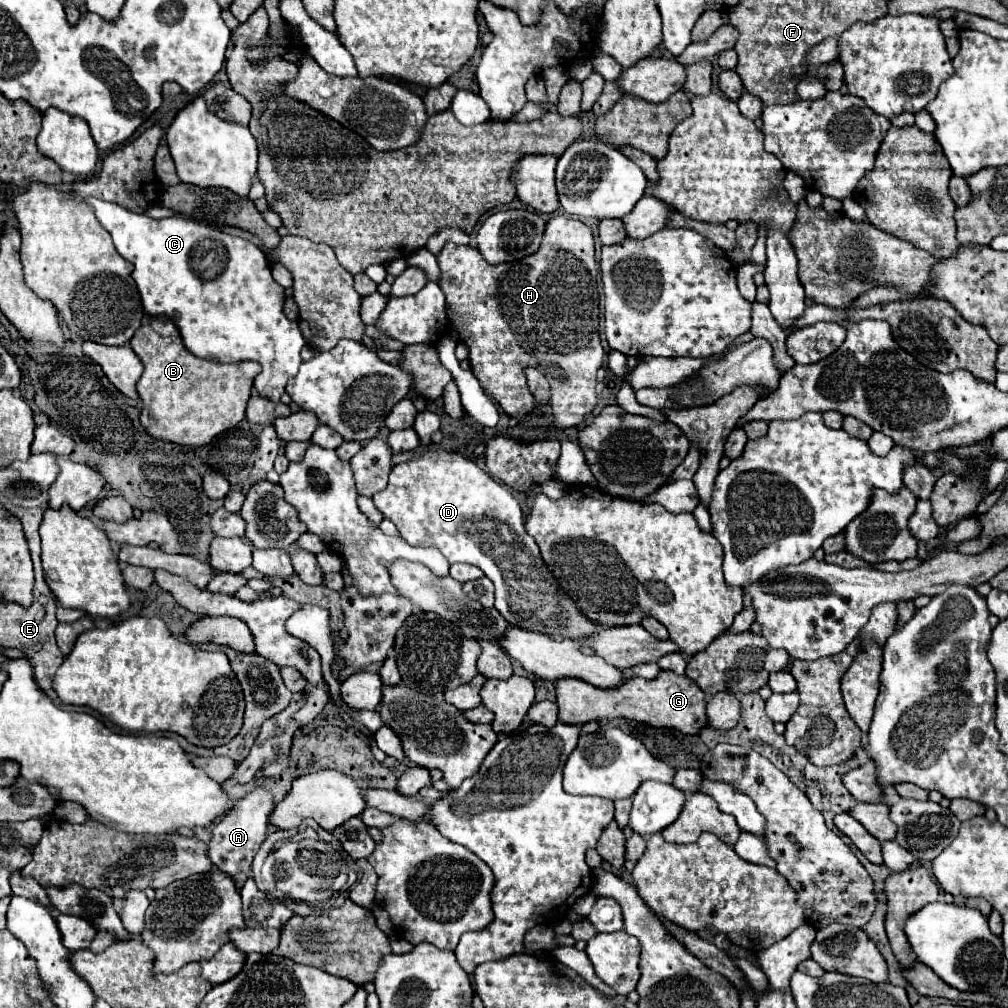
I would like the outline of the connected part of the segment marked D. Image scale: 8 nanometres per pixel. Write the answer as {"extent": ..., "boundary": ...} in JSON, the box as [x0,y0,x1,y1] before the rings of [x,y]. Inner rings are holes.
{"extent":[373,450,597,638],"boundary":[[[429,450],[411,462],[395,464],[389,474],[387,488],[383,492],[377,492],[373,496],[373,502],[383,512],[383,516],[397,526],[403,540],[407,540],[411,546],[435,546],[443,552],[449,564],[465,562],[479,566],[483,574],[495,584],[495,608],[509,624],[561,638],[587,636],[597,628],[577,610],[575,602],[571,602],[563,594],[563,590],[547,570],[535,540],[523,528],[523,512],[511,490],[505,484],[497,482],[473,460],[467,460],[457,452]],[[505,528],[515,532],[515,540],[503,540],[503,532],[507,532]]]}

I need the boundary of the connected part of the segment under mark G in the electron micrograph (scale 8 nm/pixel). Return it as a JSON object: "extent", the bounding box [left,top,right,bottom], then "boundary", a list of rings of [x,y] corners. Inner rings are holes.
{"extent":[555,672,707,734],"boundary":[[[661,672],[655,680],[631,676],[629,682],[619,686],[619,690],[599,690],[577,678],[563,678],[557,680],[555,690],[559,720],[563,720],[565,724],[585,724],[601,718],[629,718],[657,728],[677,728],[683,734],[697,734],[699,728],[707,726],[703,690],[695,682],[691,682],[691,678],[671,672]]]}

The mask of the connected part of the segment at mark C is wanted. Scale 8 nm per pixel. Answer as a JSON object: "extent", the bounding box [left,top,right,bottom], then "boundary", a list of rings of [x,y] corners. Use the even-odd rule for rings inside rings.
{"extent":[85,198,305,402],"boundary":[[[87,198],[85,202],[93,208],[99,224],[111,234],[117,252],[133,262],[133,280],[139,288],[143,310],[149,316],[163,314],[167,318],[173,318],[175,326],[181,332],[185,348],[197,358],[215,360],[219,364],[239,360],[259,362],[261,374],[255,378],[255,390],[259,396],[271,402],[279,402],[287,380],[293,378],[299,370],[299,352],[305,346],[305,340],[299,332],[297,322],[285,318],[283,314],[285,292],[283,286],[271,278],[271,264],[267,262],[261,248],[245,238],[223,234],[221,230],[205,226],[204,222],[184,216],[175,215],[156,220],[147,214],[131,212],[129,208],[113,202],[103,202],[97,198]]]}

